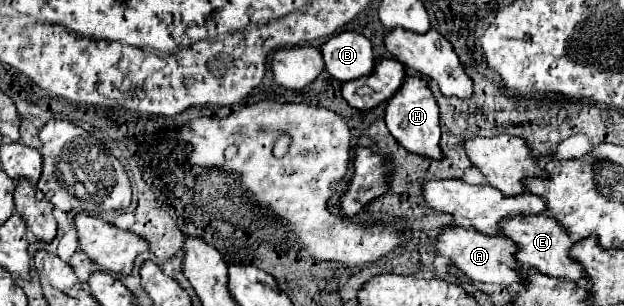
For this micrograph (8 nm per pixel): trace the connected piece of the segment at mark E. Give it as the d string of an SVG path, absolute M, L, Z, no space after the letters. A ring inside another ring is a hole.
M548 215L508 217L500 223L500 227L504 235L510 237L520 247L516 257L522 267L534 267L540 273L546 273L548 277L560 277L560 279L570 279L570 281L578 281L586 277L586 271L582 269L582 265L570 257L570 249L574 241L570 239L568 231L556 219Z

